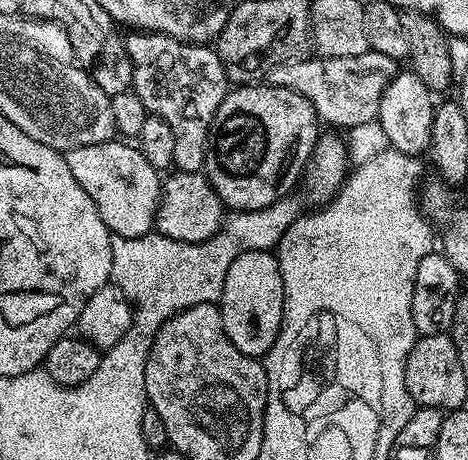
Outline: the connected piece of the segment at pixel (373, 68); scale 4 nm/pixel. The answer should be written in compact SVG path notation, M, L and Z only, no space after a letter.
M372 50L365 51L360 57L309 58L299 63L277 63L268 73L269 82L273 86L287 87L300 93L312 104L319 120L323 124L331 123L334 126L331 128L349 129L364 125L364 121L377 119L380 97L396 74L395 59Z

